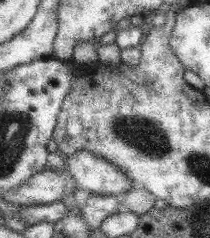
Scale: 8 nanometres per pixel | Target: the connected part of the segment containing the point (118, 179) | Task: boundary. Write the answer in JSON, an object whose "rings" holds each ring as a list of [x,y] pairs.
{"rings":[[[80,150],[64,157],[65,170],[76,189],[100,195],[113,195],[134,188],[131,179],[115,165],[91,152]]]}

